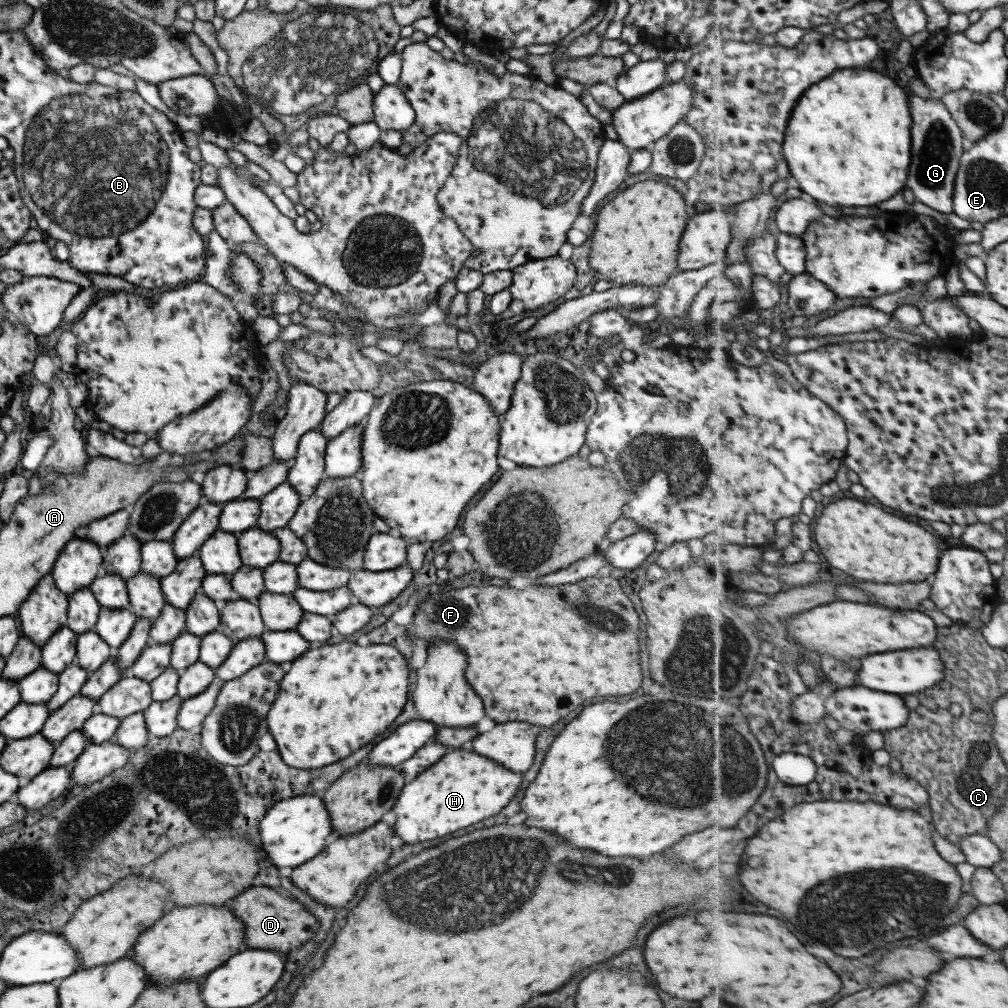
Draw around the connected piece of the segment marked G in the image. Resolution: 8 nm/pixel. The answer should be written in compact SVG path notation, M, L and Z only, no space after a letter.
M907 88L907 94L909 94L911 116L913 116L913 150L911 150L913 157L906 187L912 189L913 194L915 194L916 198L923 205L945 215L954 213L956 177L960 170L962 155L967 145L964 140L963 130L959 128L959 124L953 118L953 114L949 112L949 108L947 108L947 104L943 100L937 100L937 98L921 98L921 96L913 94L911 88Z

